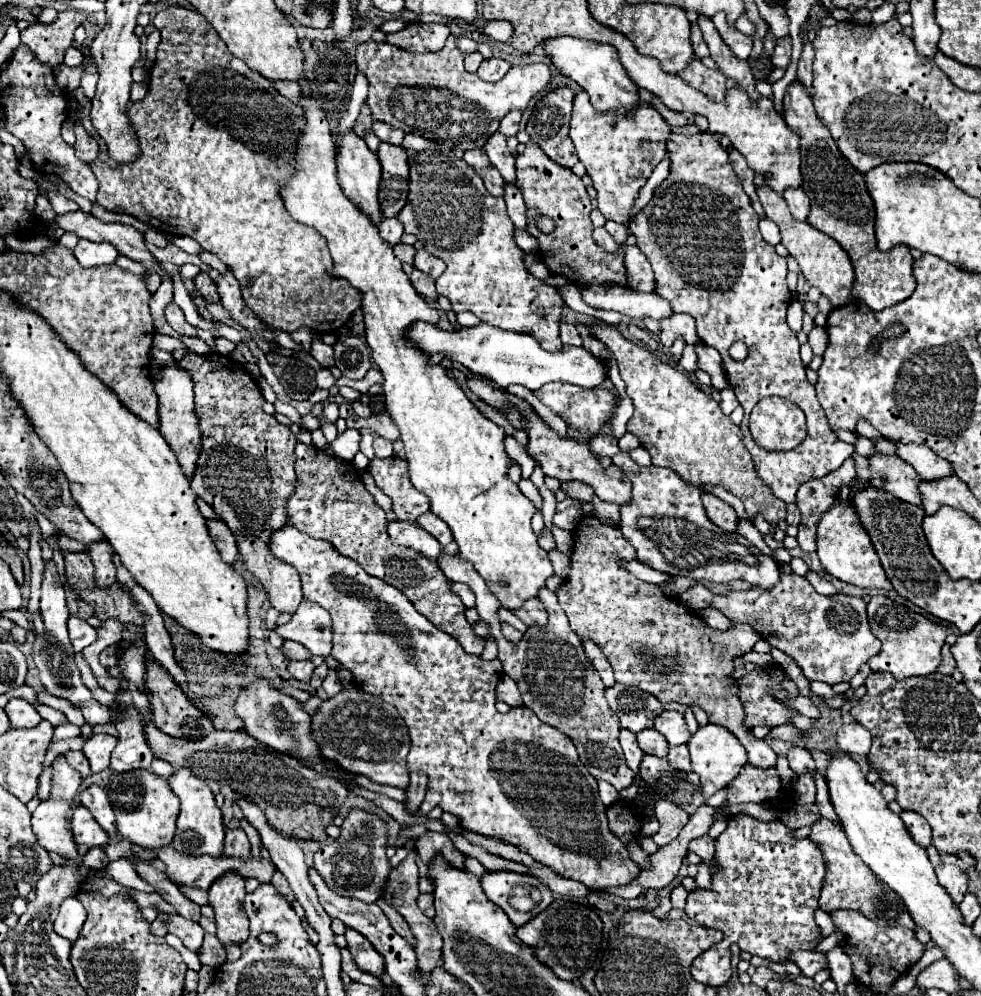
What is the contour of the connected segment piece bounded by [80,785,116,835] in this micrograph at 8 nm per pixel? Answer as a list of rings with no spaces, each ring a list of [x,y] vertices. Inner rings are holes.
[[[92,785],[88,789],[82,791],[80,795],[80,803],[94,815],[94,819],[98,821],[98,825],[108,833],[108,835],[116,835],[116,819],[114,819],[114,809],[104,793],[102,787]]]

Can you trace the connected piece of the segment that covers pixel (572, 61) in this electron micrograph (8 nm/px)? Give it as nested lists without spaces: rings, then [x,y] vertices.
[[[564,35],[550,39],[546,45],[546,53],[562,75],[574,79],[590,95],[590,103],[600,113],[618,113],[618,111],[632,113],[632,109],[640,107],[640,97],[638,97],[640,87],[628,77],[624,65],[620,65],[620,57],[616,49],[612,49],[612,45]]]

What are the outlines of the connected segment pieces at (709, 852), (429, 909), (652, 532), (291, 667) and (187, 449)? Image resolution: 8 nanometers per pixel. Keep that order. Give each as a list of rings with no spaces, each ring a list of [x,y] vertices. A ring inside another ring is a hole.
[[[708,835],[698,837],[698,839],[692,839],[690,845],[688,845],[688,849],[694,851],[694,853],[696,853],[704,863],[708,863],[710,867],[714,865],[714,861],[710,861],[710,859],[714,857],[714,841],[712,841]]]
[[[432,893],[420,895],[420,897],[418,897],[418,907],[420,907],[420,911],[422,911],[426,917],[434,919],[434,897],[432,897]]]
[[[618,453],[612,457],[612,463],[618,465],[634,485],[632,503],[620,509],[620,531],[636,547],[638,561],[664,573],[694,577],[696,581],[708,579],[712,583],[730,583],[734,579],[746,579],[764,589],[772,589],[772,585],[780,581],[780,567],[772,557],[760,553],[760,549],[738,533],[722,531],[708,521],[696,485],[684,481],[672,469],[656,465],[640,467],[628,453]],[[640,517],[650,517],[652,527],[638,527],[636,519]]]
[[[292,661],[292,663],[288,663],[288,671],[298,681],[310,681],[314,665],[312,665],[312,661]]]
[[[178,365],[162,369],[162,379],[156,383],[156,395],[158,395],[158,417],[160,417],[160,433],[174,451],[182,473],[192,479],[196,459],[200,453],[200,429],[198,419],[194,415],[194,393],[192,393],[192,379],[188,373],[180,371]]]

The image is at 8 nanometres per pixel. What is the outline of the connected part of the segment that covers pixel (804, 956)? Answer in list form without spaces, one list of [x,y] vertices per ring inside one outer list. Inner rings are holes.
[[[796,951],[796,953],[790,953],[790,959],[800,967],[800,971],[806,975],[806,977],[814,977],[820,969],[828,967],[828,957],[824,951]]]

